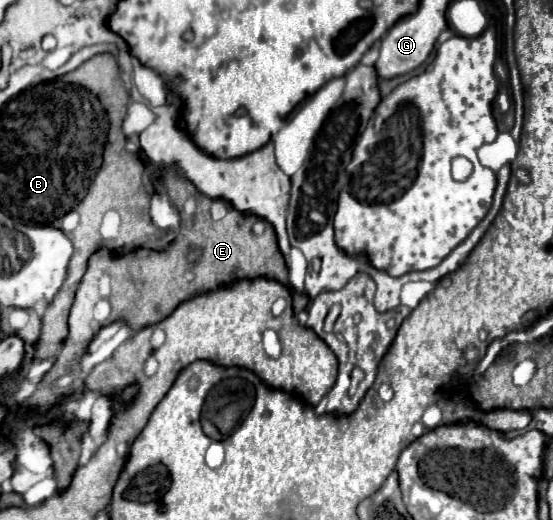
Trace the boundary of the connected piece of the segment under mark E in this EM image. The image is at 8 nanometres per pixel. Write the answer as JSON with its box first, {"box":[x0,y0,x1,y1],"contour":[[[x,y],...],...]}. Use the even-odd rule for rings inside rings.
{"box":[21,164,289,410],"contour":[[[177,164],[167,166],[165,174],[165,188],[169,190],[171,202],[181,212],[181,232],[177,238],[165,248],[165,250],[135,250],[129,256],[121,256],[111,248],[99,248],[89,258],[89,268],[81,280],[81,286],[77,290],[71,316],[69,316],[69,338],[67,346],[57,356],[55,366],[45,376],[41,388],[21,404],[23,410],[37,408],[47,410],[51,404],[63,394],[63,390],[57,390],[53,386],[53,380],[61,374],[65,374],[85,352],[87,342],[91,336],[105,324],[113,322],[115,318],[127,318],[133,324],[133,330],[139,330],[143,326],[155,324],[163,318],[167,318],[177,304],[183,300],[193,298],[199,292],[207,292],[217,288],[219,284],[229,284],[233,280],[241,278],[273,278],[281,284],[289,284],[289,270],[285,264],[285,258],[279,250],[277,236],[273,226],[267,222],[265,230],[261,234],[253,232],[253,222],[257,216],[245,214],[229,206],[229,212],[223,220],[213,222],[209,216],[211,198],[201,194],[185,176],[179,174]],[[189,200],[195,200],[195,212],[191,214]],[[99,302],[107,302],[109,306],[101,308]]]}

